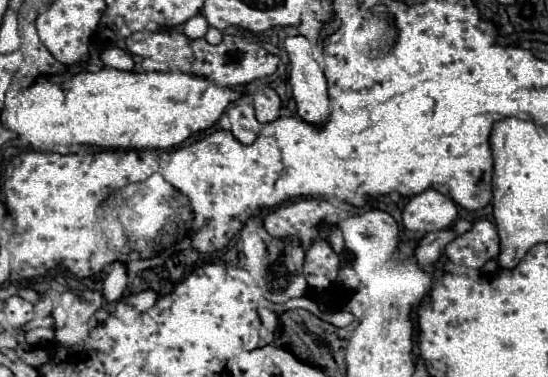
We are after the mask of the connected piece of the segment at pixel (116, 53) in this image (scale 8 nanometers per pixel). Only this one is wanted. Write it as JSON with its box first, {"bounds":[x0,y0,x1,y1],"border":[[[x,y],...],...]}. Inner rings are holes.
{"bounds":[101,48,135,70],"border":[[[107,48],[101,52],[101,60],[111,66],[111,68],[117,68],[117,70],[133,70],[135,68],[135,62],[133,62],[133,56],[121,48]]]}

